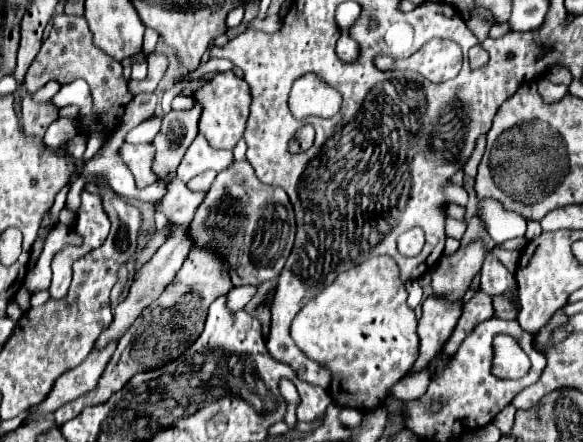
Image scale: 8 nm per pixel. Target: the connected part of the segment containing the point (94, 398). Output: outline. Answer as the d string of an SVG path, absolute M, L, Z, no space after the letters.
M191 250L189 258L183 262L175 280L165 288L165 292L143 312L141 318L129 328L129 332L119 340L115 354L105 366L105 372L99 378L99 384L89 394L61 406L55 410L57 426L63 426L67 420L75 418L83 408L107 402L115 392L119 392L137 372L149 372L157 366L163 366L175 358L179 358L203 332L205 316L213 300L227 294L231 290L227 268L219 258L209 254L207 250Z

